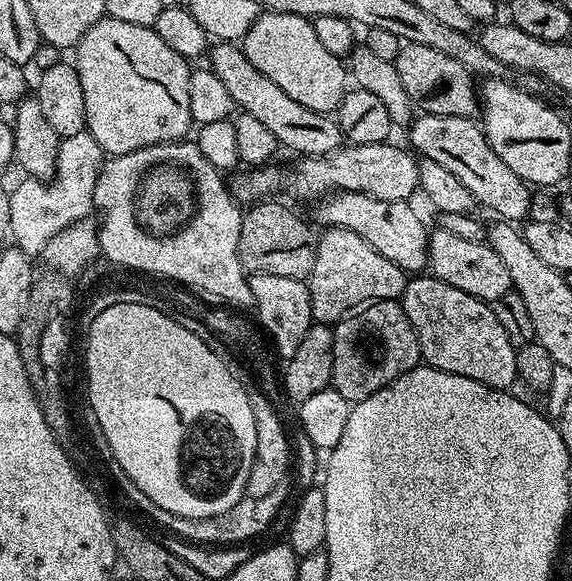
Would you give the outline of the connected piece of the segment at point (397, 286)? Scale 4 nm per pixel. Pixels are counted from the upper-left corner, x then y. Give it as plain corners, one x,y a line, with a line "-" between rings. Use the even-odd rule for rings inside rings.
338,226
322,229
317,240
315,268
307,279
313,321
336,324
368,303
382,298
400,299
406,281
406,271
391,264
387,256
379,256
363,236
355,236
355,232

